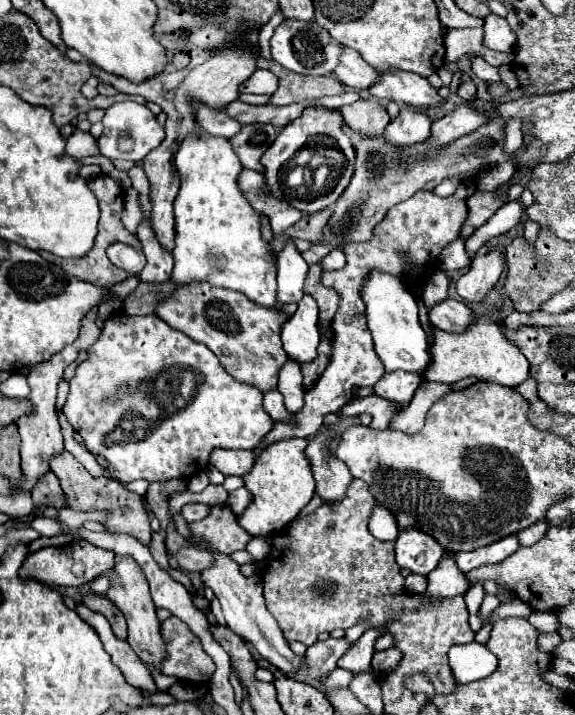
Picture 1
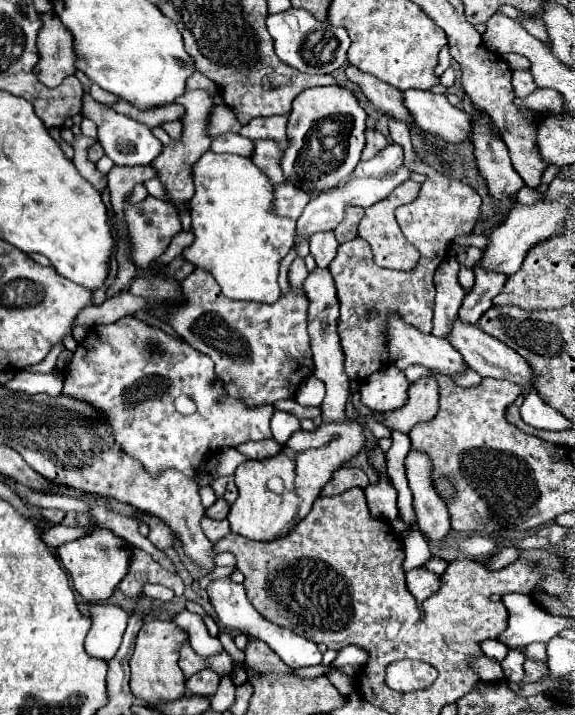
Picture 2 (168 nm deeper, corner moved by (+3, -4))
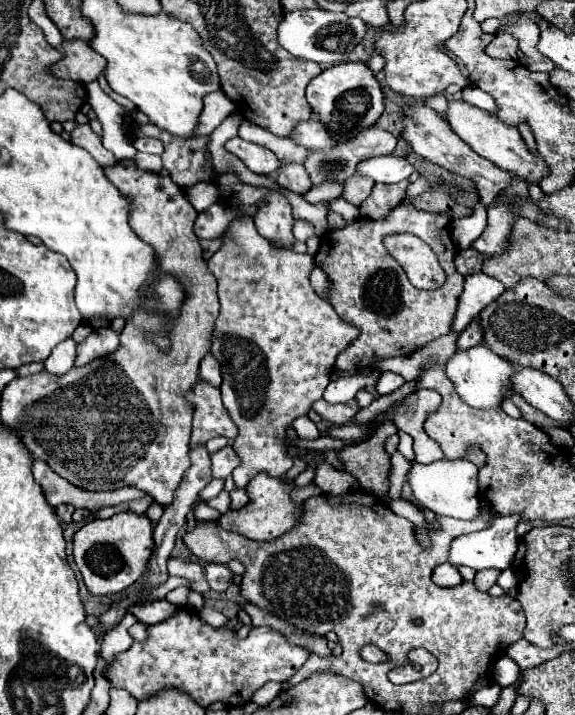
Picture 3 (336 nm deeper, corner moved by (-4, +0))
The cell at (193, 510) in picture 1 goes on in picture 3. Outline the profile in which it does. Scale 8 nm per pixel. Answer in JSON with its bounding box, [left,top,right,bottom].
[230,488,248,510]

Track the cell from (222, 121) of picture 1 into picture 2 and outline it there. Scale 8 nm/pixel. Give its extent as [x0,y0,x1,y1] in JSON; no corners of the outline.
[211,134,253,156]

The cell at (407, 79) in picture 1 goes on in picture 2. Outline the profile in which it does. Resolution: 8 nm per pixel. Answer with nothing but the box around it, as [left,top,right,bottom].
[405,90,473,144]

